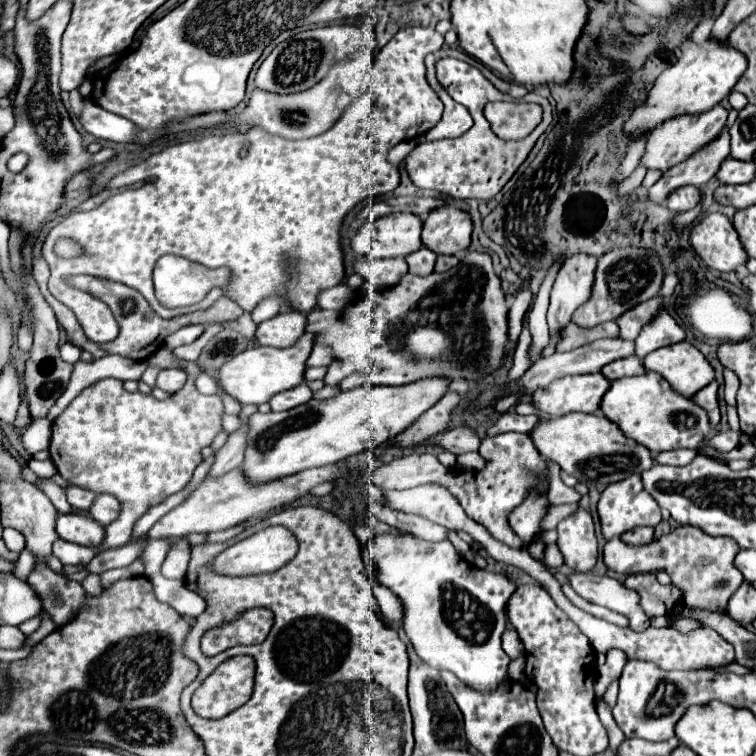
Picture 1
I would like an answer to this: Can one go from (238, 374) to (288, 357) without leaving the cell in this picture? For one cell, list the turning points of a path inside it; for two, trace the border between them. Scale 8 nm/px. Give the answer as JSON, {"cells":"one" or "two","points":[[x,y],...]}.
{"cells":"one","points":[[263,360]]}

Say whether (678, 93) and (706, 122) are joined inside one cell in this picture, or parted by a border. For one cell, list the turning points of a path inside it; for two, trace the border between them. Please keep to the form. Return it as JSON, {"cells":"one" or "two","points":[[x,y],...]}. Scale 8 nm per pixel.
{"cells":"two","points":[[657,128],[660,124],[664,123],[664,120],[672,119],[679,115],[696,115],[697,113],[707,112],[710,108],[716,107],[720,103]]}

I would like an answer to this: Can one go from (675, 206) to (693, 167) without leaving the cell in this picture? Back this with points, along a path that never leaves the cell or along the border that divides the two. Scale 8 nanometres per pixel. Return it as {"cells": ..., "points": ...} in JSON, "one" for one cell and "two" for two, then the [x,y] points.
{"cells":"two","points":[[664,204],[665,201],[668,199],[668,196],[671,195],[673,191],[676,191],[676,188],[692,185],[693,187],[699,188],[701,190]]}

